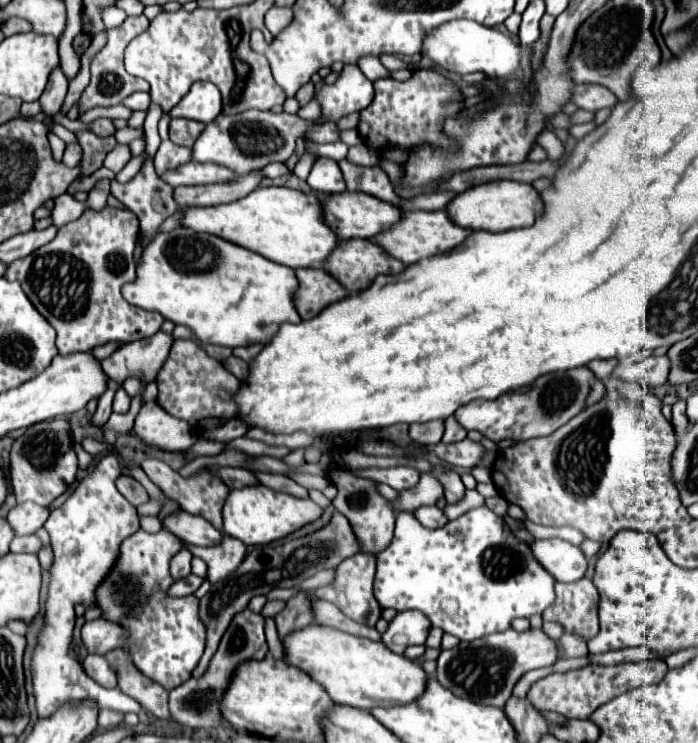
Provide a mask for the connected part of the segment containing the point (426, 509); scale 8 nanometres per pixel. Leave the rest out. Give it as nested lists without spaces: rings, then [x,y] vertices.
[[[421,506],[413,514],[427,528],[441,528],[441,526],[447,524],[447,518],[445,518],[443,510],[437,508],[437,506]]]

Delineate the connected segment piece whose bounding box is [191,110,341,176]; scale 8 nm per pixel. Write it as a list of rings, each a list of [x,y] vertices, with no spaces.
[[[247,110],[237,116],[219,114],[215,122],[209,122],[207,128],[201,132],[197,142],[193,144],[193,158],[195,162],[213,162],[231,168],[237,174],[249,174],[253,170],[261,170],[271,162],[285,162],[295,152],[297,138],[313,140],[319,144],[339,142],[341,130],[335,122],[317,124],[313,120],[301,120],[297,114],[273,114],[261,110]]]

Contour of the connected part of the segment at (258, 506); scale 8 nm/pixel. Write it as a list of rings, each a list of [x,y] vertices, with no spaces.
[[[257,484],[229,492],[229,498],[223,506],[223,532],[231,538],[241,540],[247,546],[261,546],[299,530],[301,526],[313,522],[319,516],[321,506],[317,506],[313,500],[309,498],[301,500],[291,494],[277,492],[263,484]]]

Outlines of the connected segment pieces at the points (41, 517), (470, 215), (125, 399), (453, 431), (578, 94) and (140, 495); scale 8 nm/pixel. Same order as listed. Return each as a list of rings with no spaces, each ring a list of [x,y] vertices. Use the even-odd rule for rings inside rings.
[[[25,502],[9,512],[7,522],[11,524],[15,536],[29,536],[35,534],[45,524],[47,518],[49,518],[49,508],[37,506],[33,502]]]
[[[495,180],[461,192],[449,202],[447,212],[453,222],[459,222],[459,226],[487,232],[505,232],[513,228],[533,226],[533,222],[543,214],[543,208],[545,206],[541,202],[541,194],[531,184],[515,180]]]
[[[122,385],[115,393],[115,397],[112,404],[112,410],[116,413],[127,413],[131,404],[131,398],[127,395]]]
[[[449,416],[445,420],[445,436],[443,436],[443,442],[449,444],[449,442],[459,442],[463,438],[467,438],[467,430],[461,424],[457,424],[457,420],[453,416]]]
[[[579,84],[573,88],[573,104],[577,104],[577,108],[583,110],[601,110],[601,108],[613,108],[619,100],[617,96],[607,90],[605,86],[597,86],[597,84]]]
[[[121,476],[121,478],[117,480],[117,488],[119,488],[119,492],[121,492],[133,506],[139,506],[139,504],[149,502],[147,490],[145,490],[135,478],[131,478],[131,476]]]

